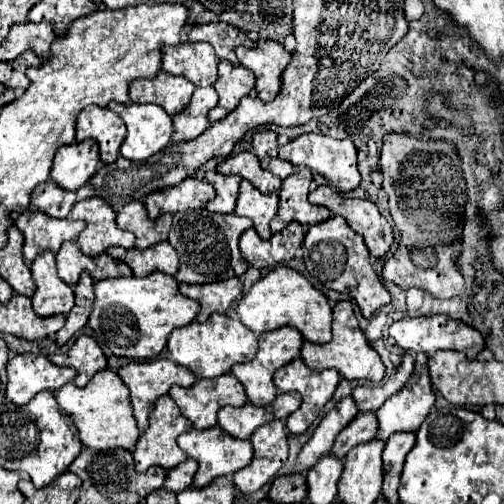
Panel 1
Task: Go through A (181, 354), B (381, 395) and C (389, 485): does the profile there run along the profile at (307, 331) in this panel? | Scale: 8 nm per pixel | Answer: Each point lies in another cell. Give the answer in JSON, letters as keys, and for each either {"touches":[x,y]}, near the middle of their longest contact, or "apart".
{"A":{"touches":[247,327]},"B":"apart","C":"apart"}

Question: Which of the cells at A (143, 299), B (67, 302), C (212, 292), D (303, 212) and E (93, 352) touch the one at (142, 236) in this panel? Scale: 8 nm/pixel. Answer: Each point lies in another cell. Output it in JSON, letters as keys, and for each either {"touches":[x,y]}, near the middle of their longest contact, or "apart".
{"A":"apart","B":"apart","C":"apart","D":"apart","E":"apart"}

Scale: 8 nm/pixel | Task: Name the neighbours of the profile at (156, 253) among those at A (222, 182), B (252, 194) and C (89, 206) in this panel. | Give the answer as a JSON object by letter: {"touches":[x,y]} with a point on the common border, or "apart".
{"A":"apart","B":"apart","C":{"touches":[121,246]}}

